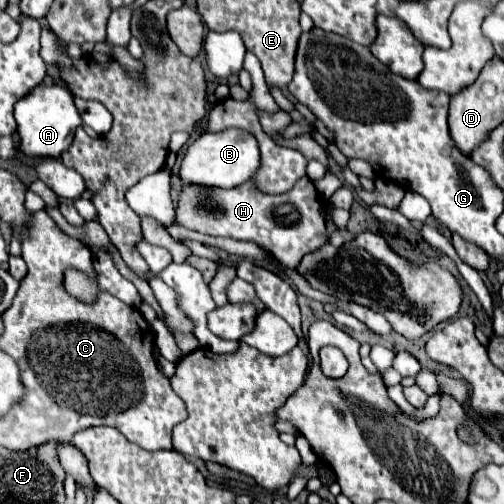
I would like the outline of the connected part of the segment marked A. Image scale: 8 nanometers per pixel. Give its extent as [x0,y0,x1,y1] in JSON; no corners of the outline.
[14,85,82,157]

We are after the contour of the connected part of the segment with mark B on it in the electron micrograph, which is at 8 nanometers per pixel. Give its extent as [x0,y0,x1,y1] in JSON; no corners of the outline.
[180,129,260,189]

